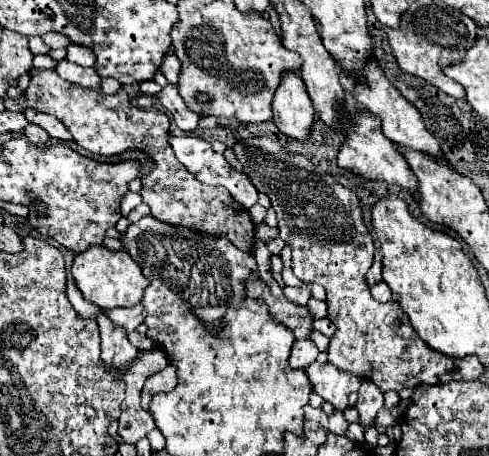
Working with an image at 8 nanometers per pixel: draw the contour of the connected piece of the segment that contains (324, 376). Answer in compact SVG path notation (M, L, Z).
M313 362L305 368L305 372L313 380L313 392L331 403L335 409L347 408L349 394L359 390L361 386L361 380L355 374L337 370L329 362L327 364Z

